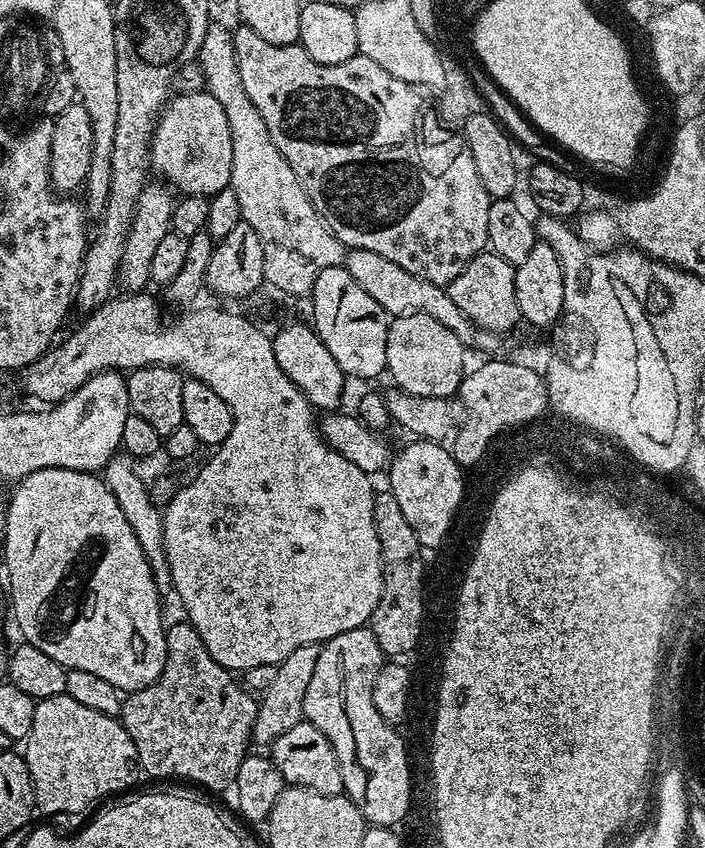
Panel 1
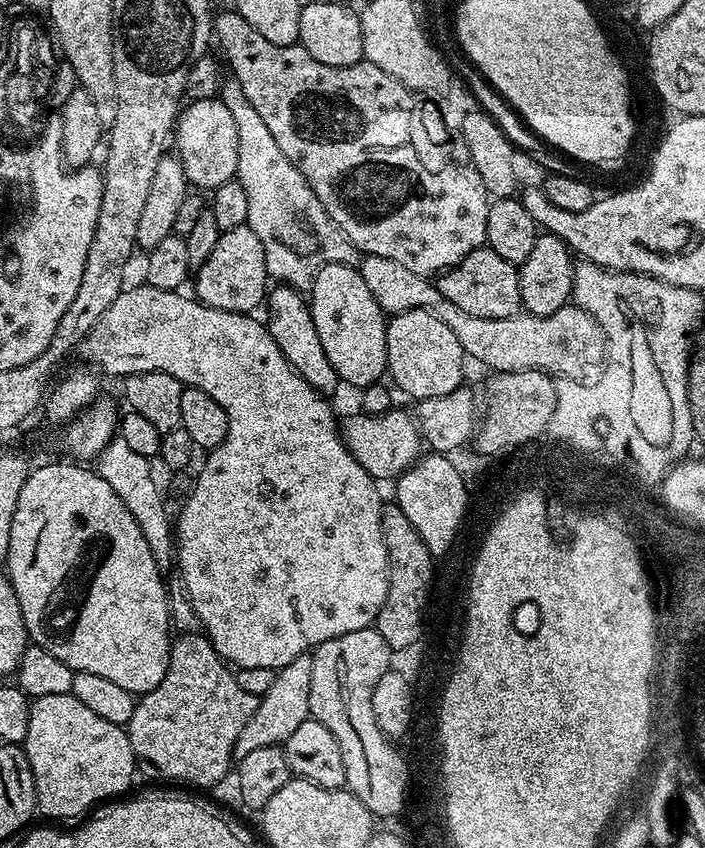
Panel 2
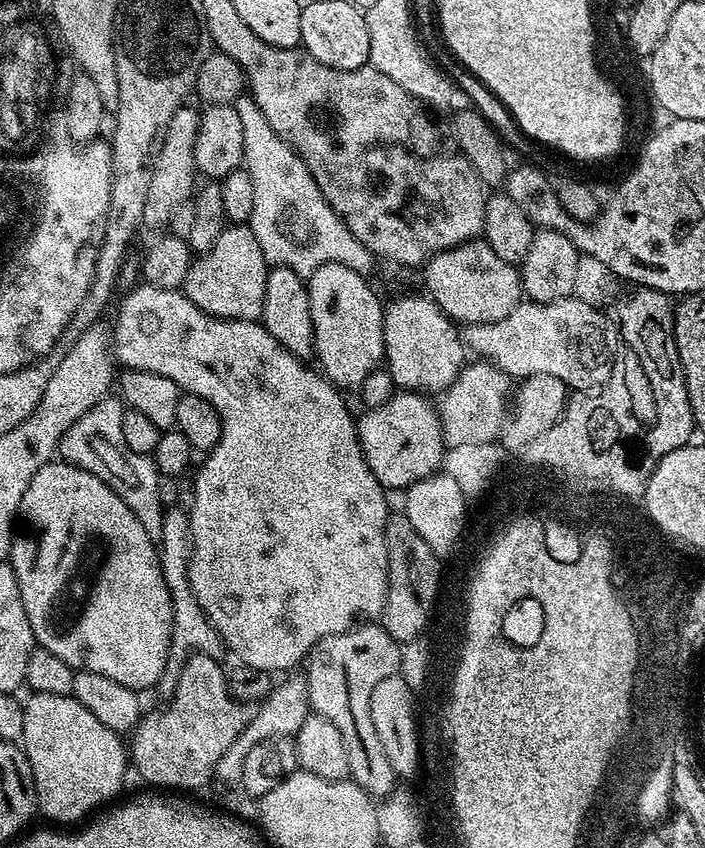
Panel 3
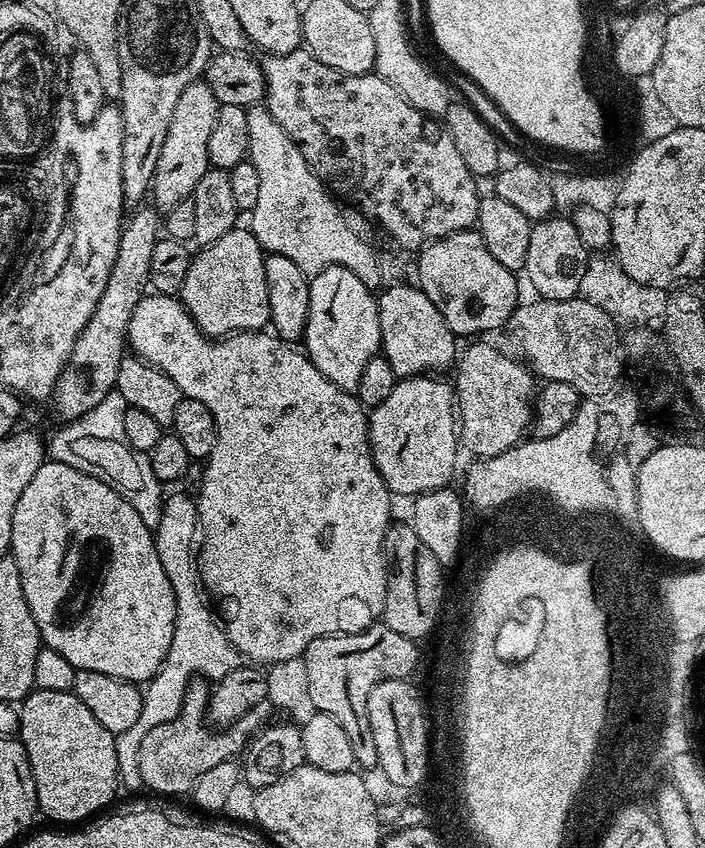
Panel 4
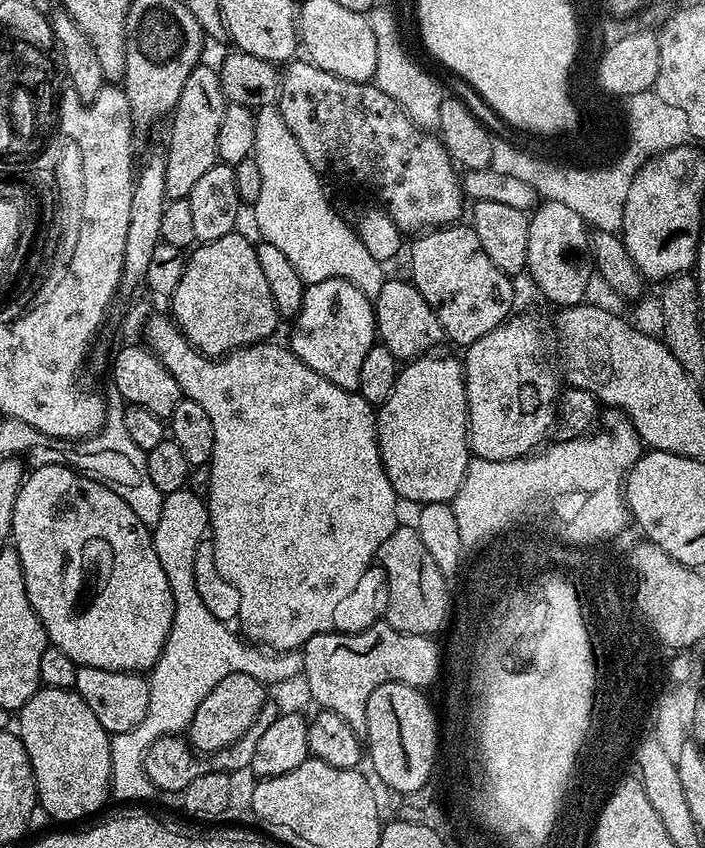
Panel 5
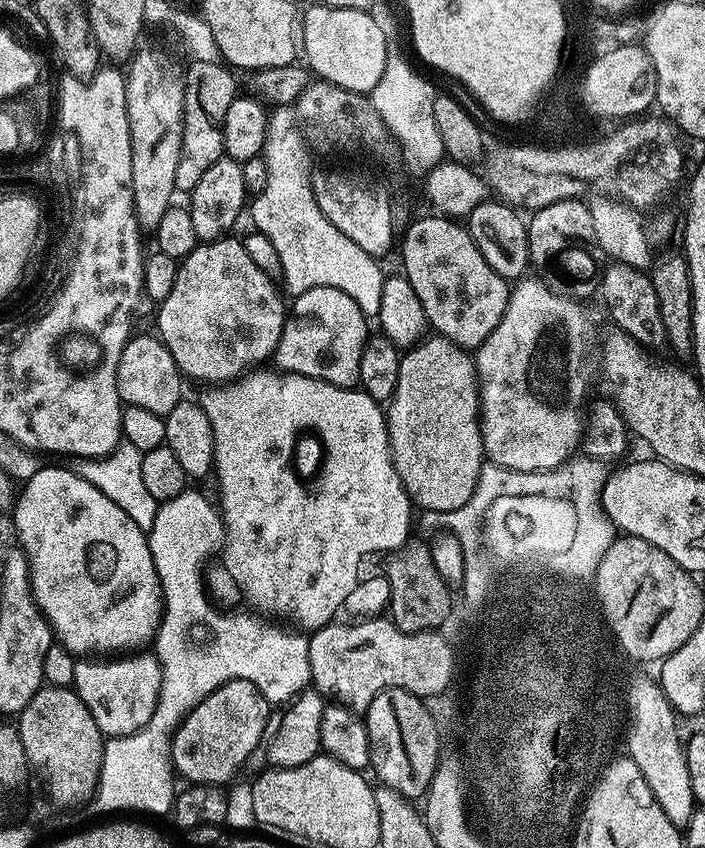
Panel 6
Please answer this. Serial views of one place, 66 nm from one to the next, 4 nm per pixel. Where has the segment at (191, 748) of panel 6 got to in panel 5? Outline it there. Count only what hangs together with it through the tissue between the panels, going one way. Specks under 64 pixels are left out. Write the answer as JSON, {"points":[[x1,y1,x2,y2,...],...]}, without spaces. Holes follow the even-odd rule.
{"points":[[231,672,198,706,191,724,186,729,187,739,191,747,200,754,211,754,220,752,223,748,229,748,246,730,250,730,250,722,258,718,258,710,262,710,266,699,265,685,258,678,241,672]]}

